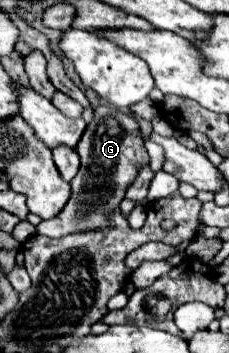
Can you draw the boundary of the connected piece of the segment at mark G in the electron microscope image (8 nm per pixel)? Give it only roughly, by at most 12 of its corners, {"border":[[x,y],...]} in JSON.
{"border":[[97,106],[67,206],[37,226],[101,230],[149,164],[131,114]]}

